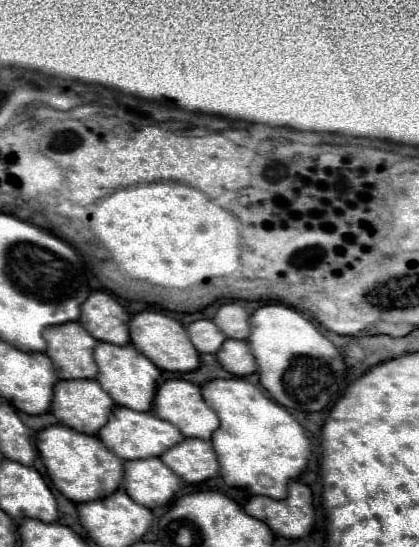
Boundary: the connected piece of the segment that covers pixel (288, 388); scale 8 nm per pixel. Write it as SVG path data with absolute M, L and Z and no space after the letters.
M265 304L251 314L251 352L257 360L261 386L285 408L323 410L345 382L345 364L337 348L299 310L285 304Z

